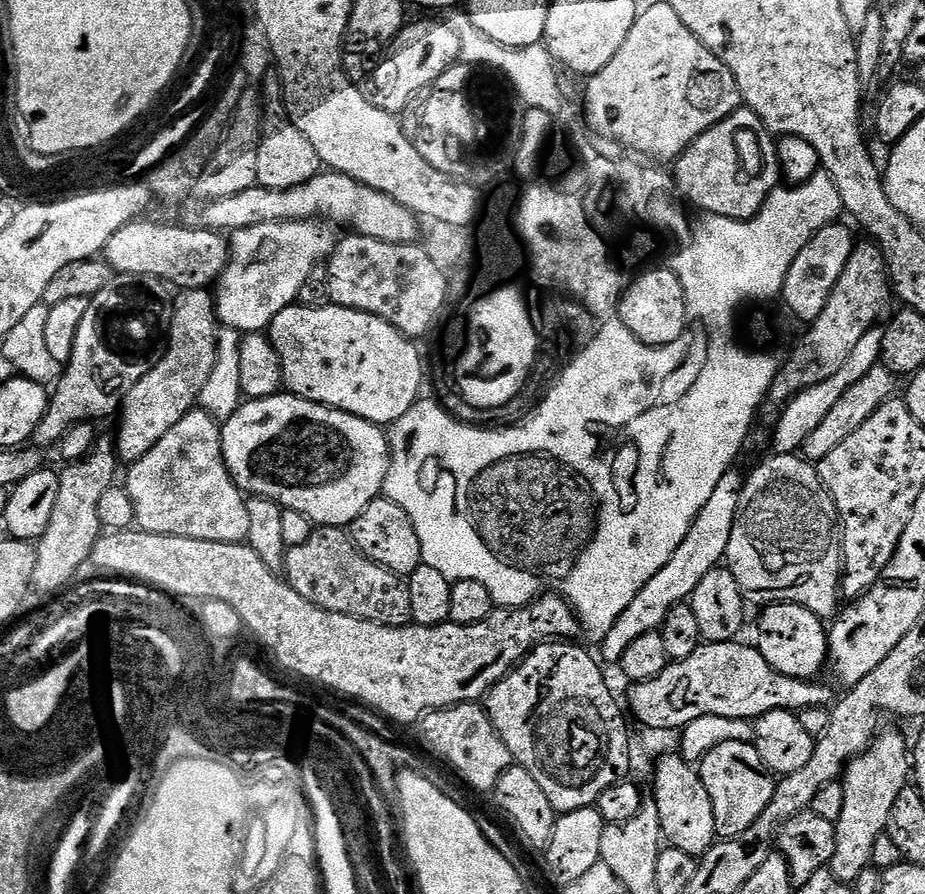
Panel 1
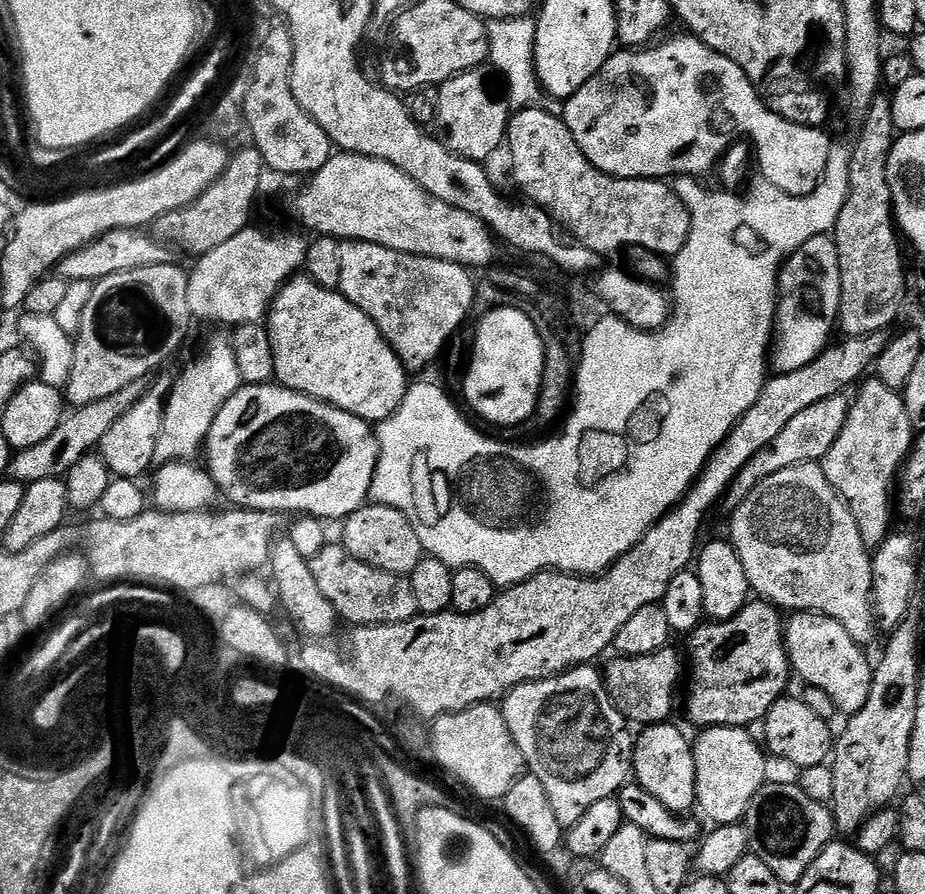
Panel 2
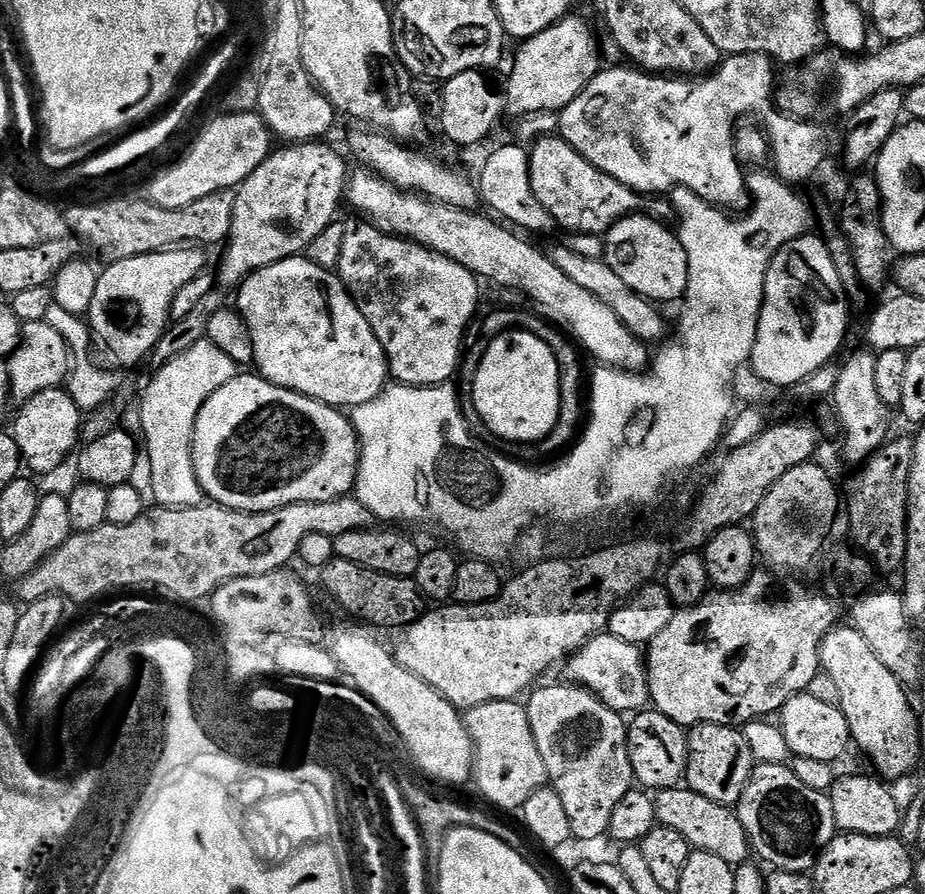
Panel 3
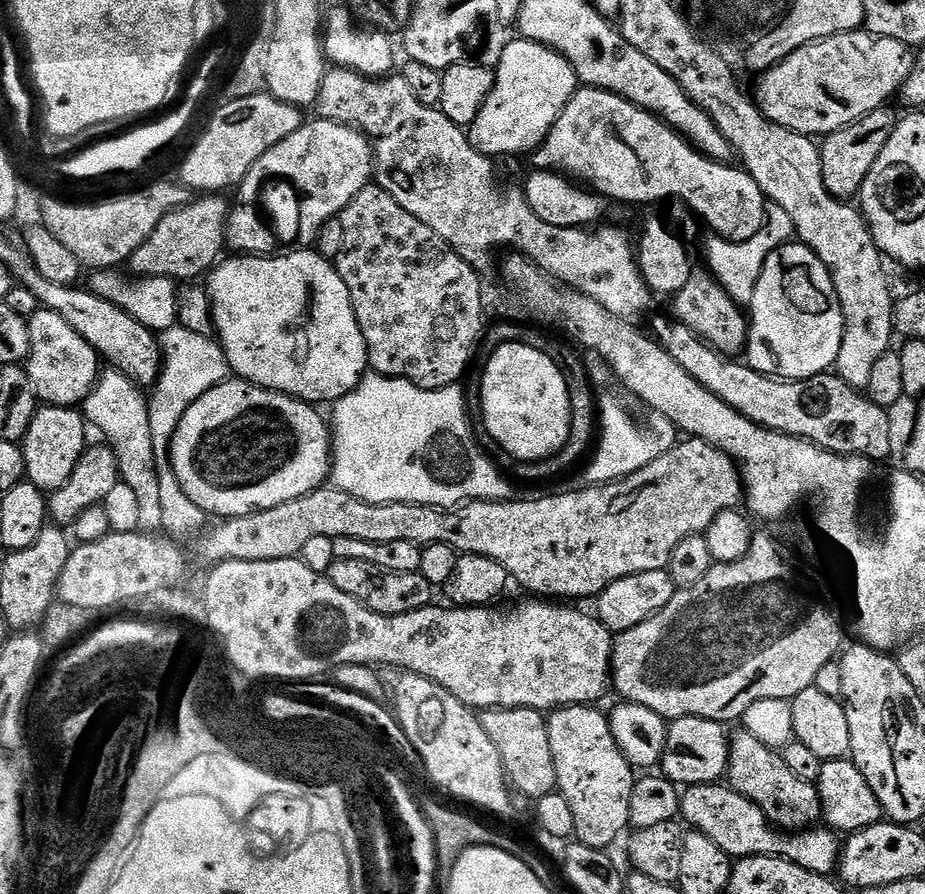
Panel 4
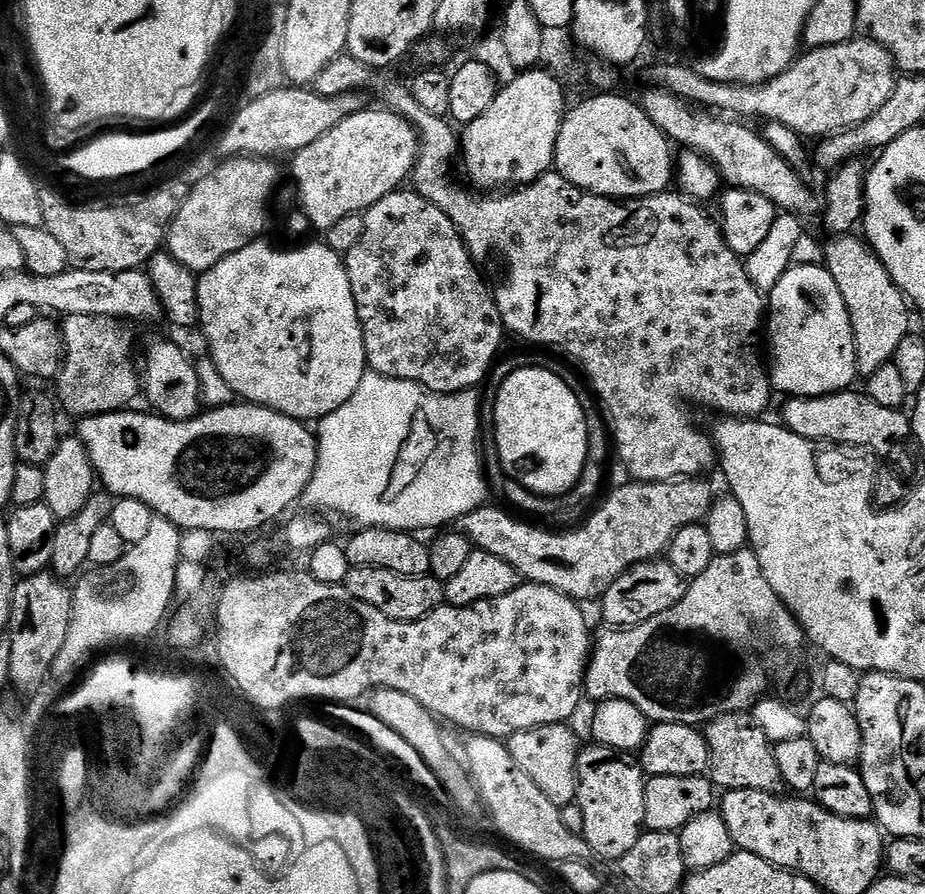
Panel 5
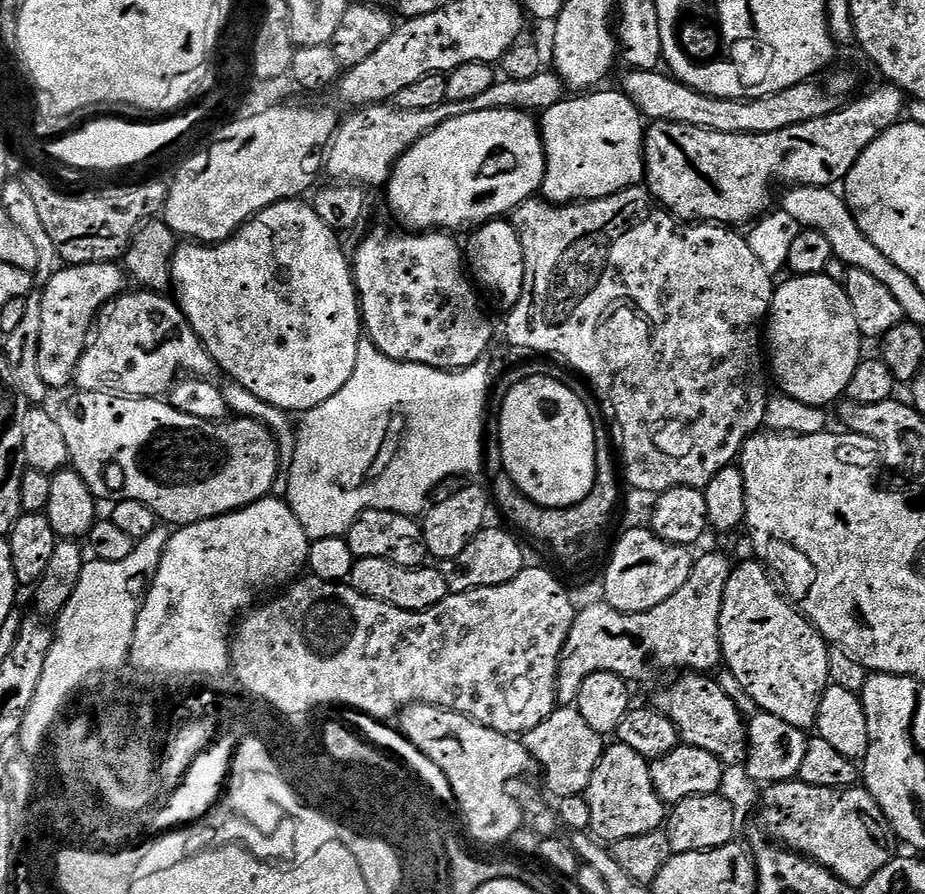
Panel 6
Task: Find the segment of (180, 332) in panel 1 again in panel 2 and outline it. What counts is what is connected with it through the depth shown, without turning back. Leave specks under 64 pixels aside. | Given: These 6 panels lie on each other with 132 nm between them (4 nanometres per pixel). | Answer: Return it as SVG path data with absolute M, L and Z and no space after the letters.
M160 380L157 384L153 383L145 392L144 397L138 402L134 402L134 406L130 406L130 410L126 410L126 414L122 414L110 426L110 430L106 430L98 454L102 458L102 462L106 462L106 466L113 477L121 480L139 481L140 476L146 475L148 471L149 475L153 471L156 464L158 438L164 421L164 405L169 391L169 381Z

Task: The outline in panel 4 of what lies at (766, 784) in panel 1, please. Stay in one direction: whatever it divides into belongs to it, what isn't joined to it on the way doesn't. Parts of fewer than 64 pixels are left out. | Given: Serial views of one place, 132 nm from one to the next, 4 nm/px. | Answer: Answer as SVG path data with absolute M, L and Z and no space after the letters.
M687 716L671 721L668 725L666 750L662 761L663 775L677 786L715 784L728 775L728 759L731 754L730 732L719 720L707 720Z

